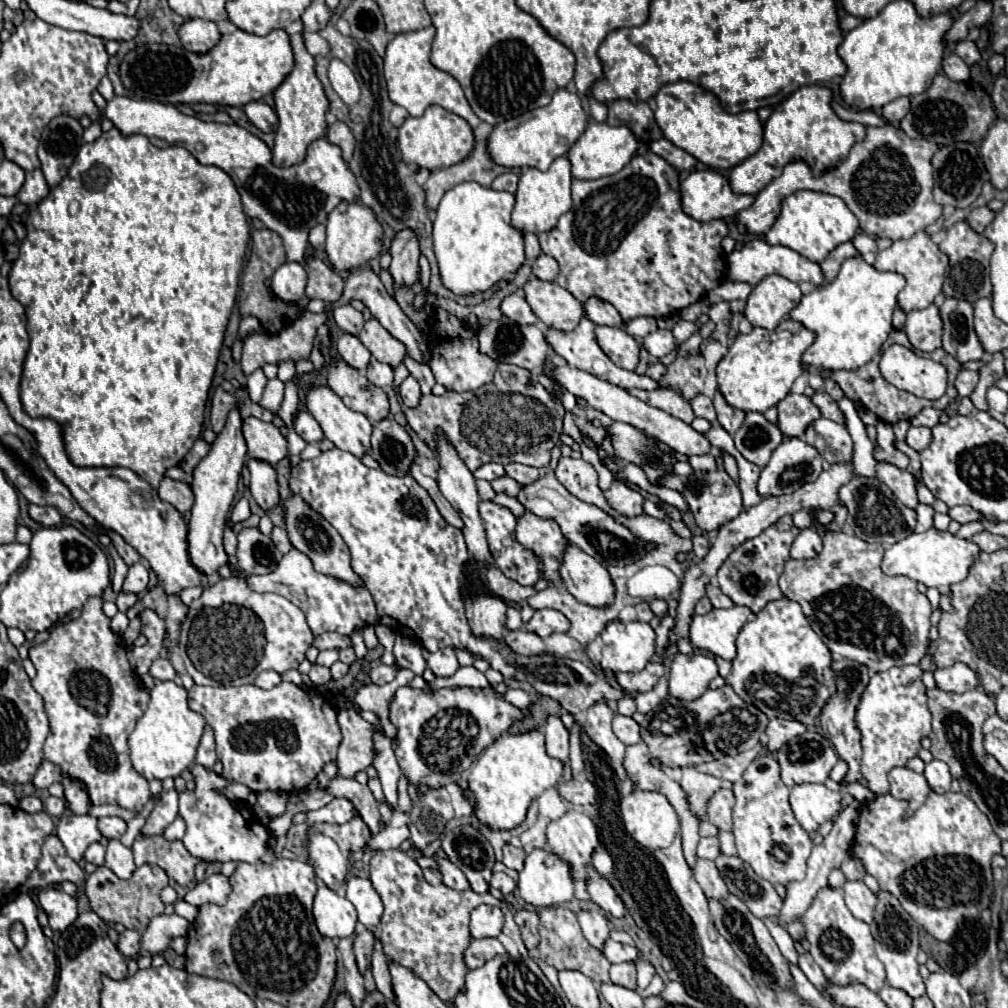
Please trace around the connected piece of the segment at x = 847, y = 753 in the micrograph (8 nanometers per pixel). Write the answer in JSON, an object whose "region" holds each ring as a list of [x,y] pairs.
{"region":[[[834,658],[834,672],[838,674],[838,694],[830,698],[826,704],[826,710],[820,714],[820,726],[826,734],[826,738],[834,744],[838,756],[848,764],[848,772],[840,786],[860,782],[862,772],[860,772],[860,758],[862,758],[862,746],[860,746],[860,734],[858,728],[854,726],[854,710],[858,706],[858,698],[862,696],[862,690],[866,688],[866,682],[870,680],[870,670],[866,666],[858,666],[858,662],[850,662],[848,658]]]}

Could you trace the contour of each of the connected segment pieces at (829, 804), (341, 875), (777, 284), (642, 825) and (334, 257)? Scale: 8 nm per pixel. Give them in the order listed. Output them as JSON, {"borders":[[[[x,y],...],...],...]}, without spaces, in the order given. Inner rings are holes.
{"borders":[[[[798,784],[790,790],[790,806],[806,832],[816,832],[824,822],[838,814],[842,796],[824,784]]],[[[314,834],[308,840],[308,862],[314,866],[316,876],[332,890],[338,890],[348,876],[348,860],[340,854],[340,848],[334,840],[324,834]]],[[[768,276],[754,286],[744,314],[752,326],[774,330],[800,298],[802,292],[796,282],[790,282],[784,276]]],[[[634,790],[632,794],[624,796],[620,802],[620,810],[622,810],[622,820],[624,820],[624,828],[626,832],[642,846],[650,848],[650,850],[658,850],[658,848],[668,848],[674,838],[680,832],[680,822],[678,822],[678,814],[674,812],[674,808],[670,806],[668,798],[660,792],[648,792],[648,790]]],[[[342,202],[336,206],[326,222],[326,256],[338,272],[350,272],[376,258],[382,250],[382,226],[374,212],[360,202]]]]}

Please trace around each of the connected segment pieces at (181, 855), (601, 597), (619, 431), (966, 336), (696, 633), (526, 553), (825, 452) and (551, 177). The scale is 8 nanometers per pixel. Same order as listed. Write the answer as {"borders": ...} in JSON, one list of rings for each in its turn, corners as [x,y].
{"borders":[[[[150,836],[150,838],[136,838],[132,844],[134,862],[140,868],[142,864],[156,864],[166,874],[170,874],[180,886],[194,888],[194,868],[200,862],[196,856],[192,856],[182,840],[166,840],[164,836]]],[[[578,546],[566,548],[560,574],[568,592],[578,602],[594,608],[606,608],[614,602],[616,588],[608,570],[586,552],[578,550]]],[[[612,422],[610,426],[604,426],[604,430],[606,438],[614,446],[614,456],[622,462],[640,466],[652,486],[660,486],[664,476],[674,474],[674,454],[660,450],[644,430],[638,430],[626,422]]],[[[946,298],[940,306],[940,316],[944,320],[942,348],[960,364],[982,360],[984,356],[984,348],[972,326],[972,312],[970,302],[956,298]]],[[[732,606],[728,610],[710,610],[704,616],[694,614],[688,636],[692,648],[700,648],[712,652],[724,660],[732,660],[736,656],[736,636],[738,630],[750,620],[754,614],[746,610],[746,606]]],[[[480,502],[480,516],[484,520],[490,552],[494,556],[496,566],[502,570],[502,574],[506,574],[508,578],[520,582],[522,586],[534,586],[536,580],[542,578],[542,574],[540,574],[540,562],[538,562],[538,558],[534,558],[534,554],[530,554],[530,550],[526,550],[524,546],[518,546],[518,542],[514,538],[516,516],[508,508],[498,506],[494,502]]],[[[828,418],[814,420],[806,428],[802,440],[824,456],[823,470],[828,470],[830,464],[846,462],[846,458],[852,458],[852,438],[846,426],[836,424]]],[[[564,156],[556,158],[546,172],[540,172],[536,168],[524,168],[516,190],[516,206],[514,206],[510,224],[524,234],[526,232],[540,234],[540,232],[552,230],[558,224],[558,218],[572,208],[570,182],[572,182],[570,162],[566,162]]]]}

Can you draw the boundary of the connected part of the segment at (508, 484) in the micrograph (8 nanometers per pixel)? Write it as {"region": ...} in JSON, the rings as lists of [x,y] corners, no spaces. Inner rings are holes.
{"region":[[[503,476],[492,482],[492,488],[494,488],[494,492],[504,492],[510,497],[516,497],[521,486],[510,476]]]}

